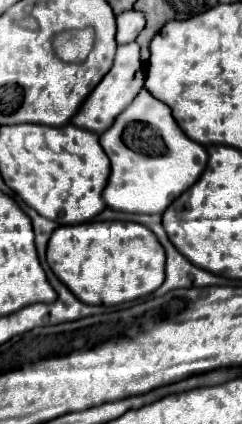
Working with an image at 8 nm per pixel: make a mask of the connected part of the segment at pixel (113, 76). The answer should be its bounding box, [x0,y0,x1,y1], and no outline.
[72,42,144,134]

